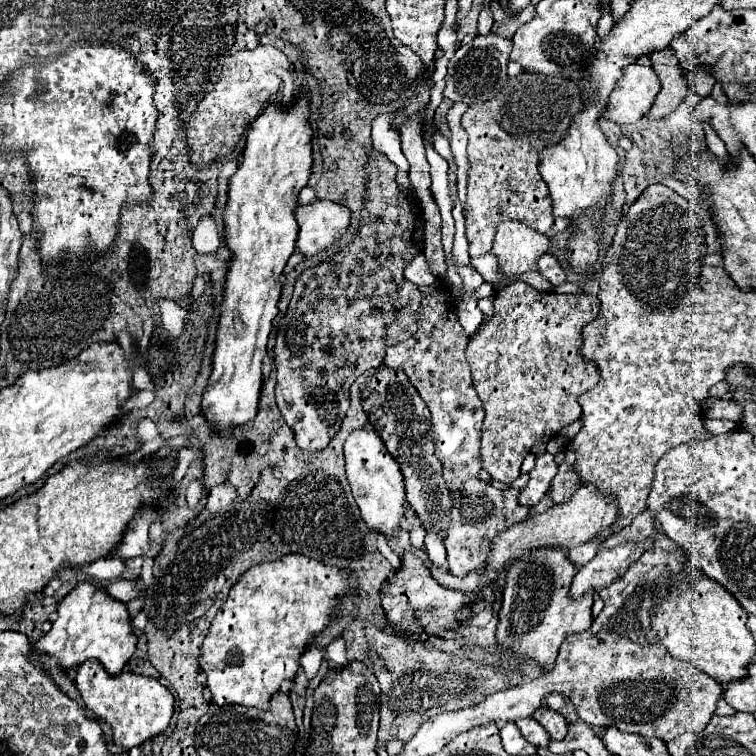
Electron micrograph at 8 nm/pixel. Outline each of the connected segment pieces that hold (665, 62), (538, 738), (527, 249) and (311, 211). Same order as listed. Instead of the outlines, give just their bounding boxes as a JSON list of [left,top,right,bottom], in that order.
[[645,49,689,119],[515,717,551,747],[491,219,549,277],[295,201,349,257]]

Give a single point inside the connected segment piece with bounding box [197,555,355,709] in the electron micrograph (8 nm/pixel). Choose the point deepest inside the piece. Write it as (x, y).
(255, 641)

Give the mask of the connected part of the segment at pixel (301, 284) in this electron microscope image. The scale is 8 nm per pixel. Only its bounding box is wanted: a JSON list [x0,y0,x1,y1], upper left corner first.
[273,147,423,451]

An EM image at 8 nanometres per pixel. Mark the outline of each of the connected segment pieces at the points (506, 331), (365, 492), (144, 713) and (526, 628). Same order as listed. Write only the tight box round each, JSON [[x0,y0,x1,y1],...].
[[465,281,599,485],[343,427,405,537],[75,661,173,749],[497,547,593,669]]

